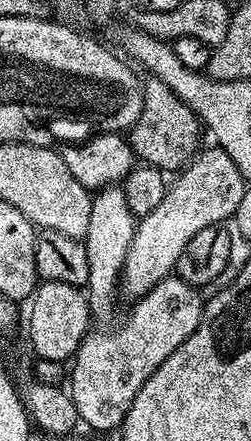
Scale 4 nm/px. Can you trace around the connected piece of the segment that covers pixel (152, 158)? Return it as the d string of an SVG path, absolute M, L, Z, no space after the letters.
M150 77L148 81L143 86L143 108L139 120L127 131L129 147L144 165L154 166L162 172L180 171L198 153L203 127L193 109L179 100L163 80Z

